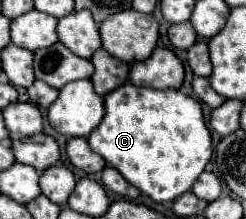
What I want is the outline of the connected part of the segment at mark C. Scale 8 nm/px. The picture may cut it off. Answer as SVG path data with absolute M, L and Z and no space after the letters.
M131 83L105 95L105 117L87 141L95 153L157 203L175 201L177 195L191 191L213 155L211 133L197 99L175 89L157 91Z

